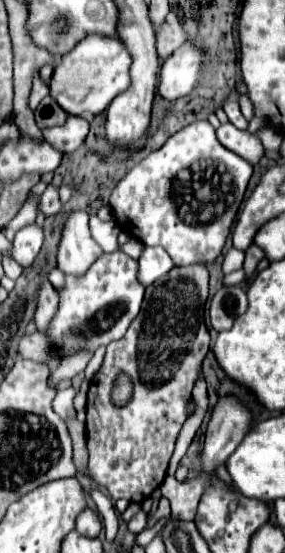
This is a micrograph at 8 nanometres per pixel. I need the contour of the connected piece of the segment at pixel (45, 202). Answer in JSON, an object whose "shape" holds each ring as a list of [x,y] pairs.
{"shape":[[[50,183],[50,185],[46,187],[46,191],[44,191],[44,195],[40,197],[40,209],[42,209],[42,213],[48,217],[48,215],[58,213],[60,207],[62,207],[62,203],[60,203],[60,195],[58,195],[58,187],[54,187],[54,185]]]}

